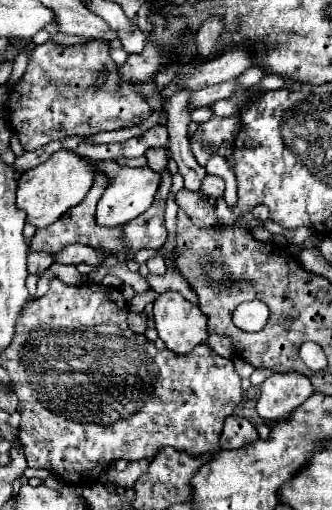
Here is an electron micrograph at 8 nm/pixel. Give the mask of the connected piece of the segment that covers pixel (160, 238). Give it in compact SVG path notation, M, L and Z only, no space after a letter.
M168 169L160 173L160 187L156 191L154 203L136 219L124 225L122 239L126 241L126 253L134 255L140 249L162 249L166 243L168 231L164 227L164 207L172 187L172 175Z

